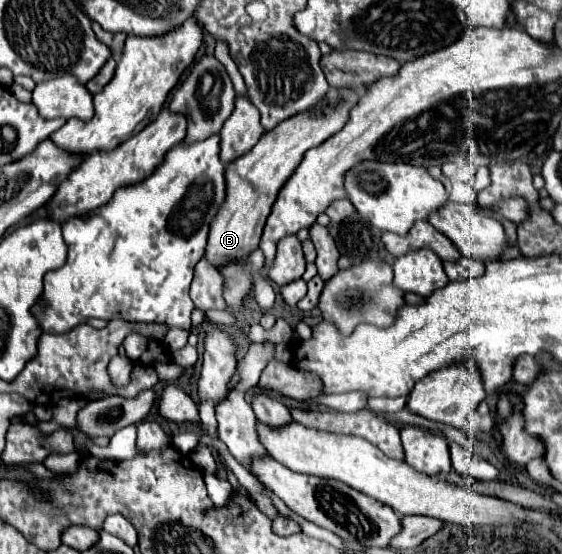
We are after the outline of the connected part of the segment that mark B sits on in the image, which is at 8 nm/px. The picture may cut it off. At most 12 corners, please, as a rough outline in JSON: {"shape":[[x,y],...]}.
{"shape":[[359,99],[299,113],[225,165],[209,227],[215,269],[249,263],[305,151],[345,125]]}

